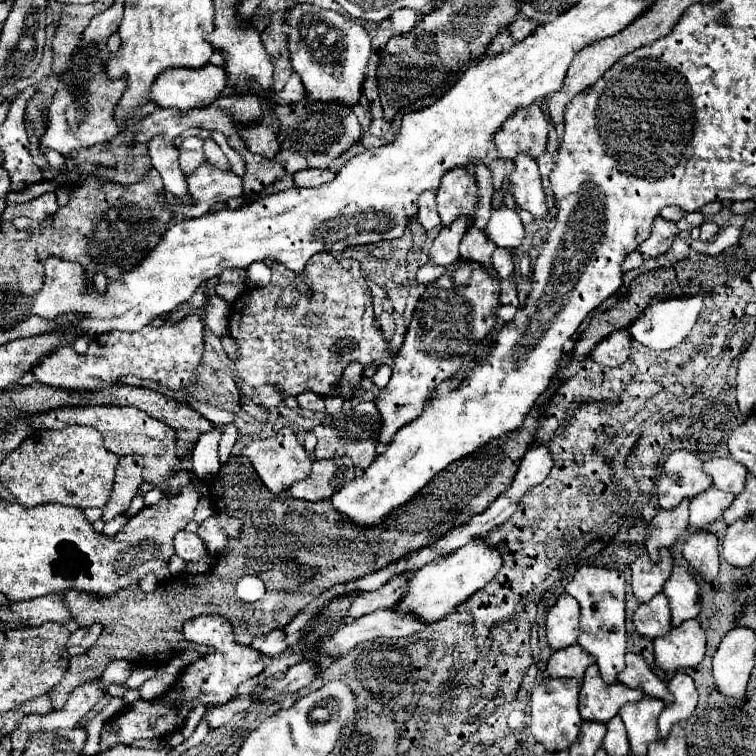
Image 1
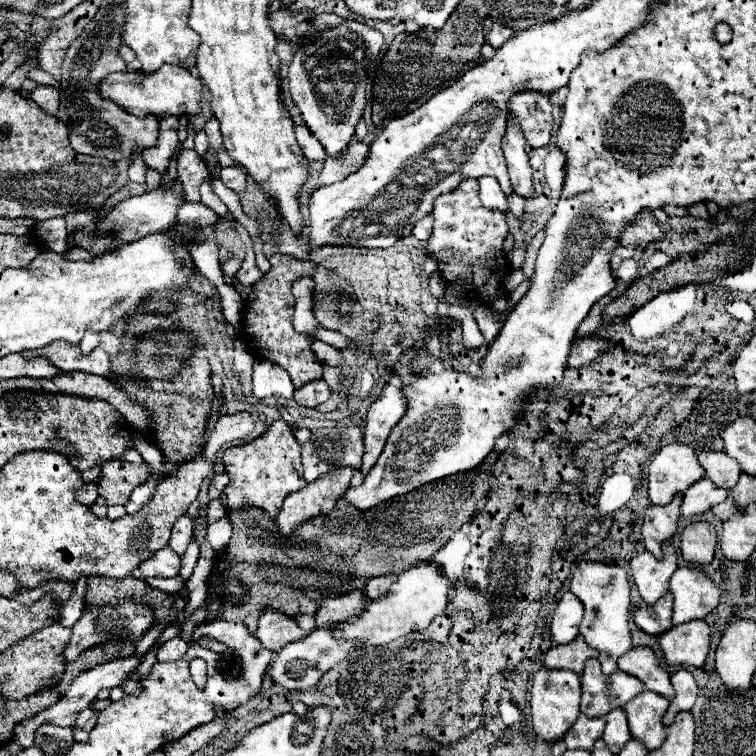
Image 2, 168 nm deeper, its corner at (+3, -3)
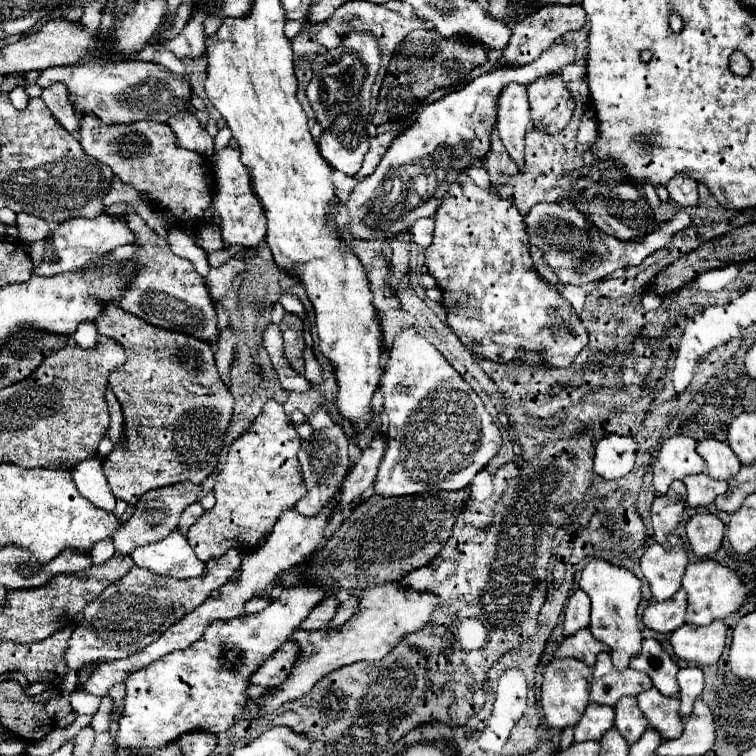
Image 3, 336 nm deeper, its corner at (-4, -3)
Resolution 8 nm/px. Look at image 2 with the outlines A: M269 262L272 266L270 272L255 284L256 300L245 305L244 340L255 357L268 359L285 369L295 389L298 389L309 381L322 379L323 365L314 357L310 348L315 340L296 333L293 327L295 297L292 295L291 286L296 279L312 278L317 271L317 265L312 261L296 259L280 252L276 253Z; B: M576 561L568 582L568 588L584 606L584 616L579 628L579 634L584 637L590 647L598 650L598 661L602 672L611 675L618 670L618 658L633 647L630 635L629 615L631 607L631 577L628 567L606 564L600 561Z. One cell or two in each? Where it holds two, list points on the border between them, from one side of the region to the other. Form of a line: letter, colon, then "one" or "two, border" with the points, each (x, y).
A: one
B: one

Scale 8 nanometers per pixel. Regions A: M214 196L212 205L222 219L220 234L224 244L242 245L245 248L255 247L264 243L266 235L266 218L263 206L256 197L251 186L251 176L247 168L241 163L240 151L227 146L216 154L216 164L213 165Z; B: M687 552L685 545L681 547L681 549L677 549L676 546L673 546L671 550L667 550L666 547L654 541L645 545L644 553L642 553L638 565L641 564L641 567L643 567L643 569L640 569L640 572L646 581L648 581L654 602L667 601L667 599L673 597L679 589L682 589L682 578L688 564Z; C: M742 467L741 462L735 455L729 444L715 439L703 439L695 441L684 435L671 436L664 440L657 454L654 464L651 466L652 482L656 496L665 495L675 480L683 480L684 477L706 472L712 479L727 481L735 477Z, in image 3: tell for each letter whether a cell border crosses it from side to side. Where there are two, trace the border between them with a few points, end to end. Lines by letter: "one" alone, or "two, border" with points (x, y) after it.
A: one
B: one
C: two, border (698, 441), (696, 443), (696, 452), (703, 459), (706, 471)

